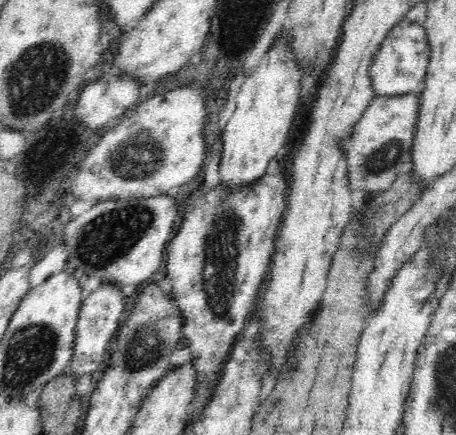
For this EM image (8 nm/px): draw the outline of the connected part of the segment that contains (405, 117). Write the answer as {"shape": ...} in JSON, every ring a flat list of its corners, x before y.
{"shape":[[411,92,391,97,375,95,360,120,352,128,352,134,340,145,348,165,348,185,351,191,364,191,369,198,390,188,396,177,404,172,412,161,412,148,416,122,420,112,420,93]]}

